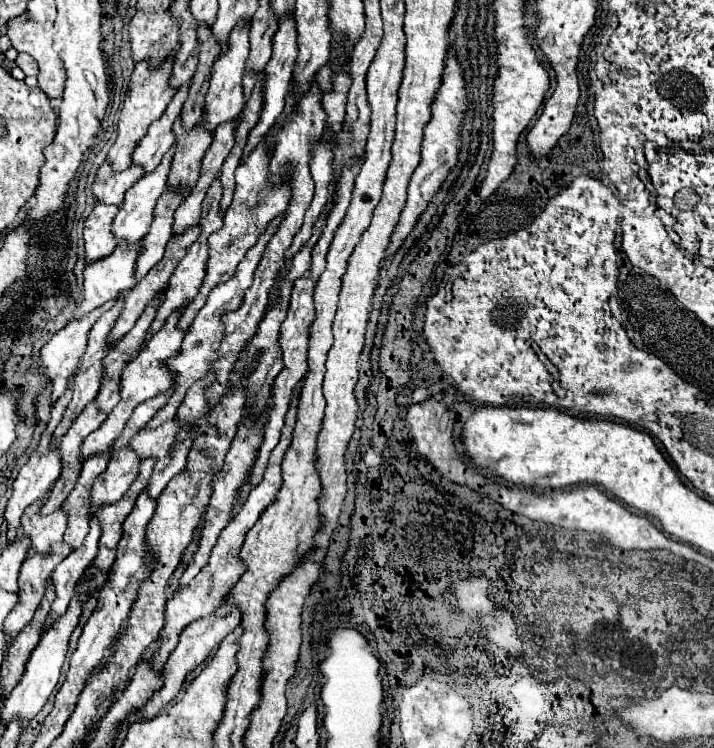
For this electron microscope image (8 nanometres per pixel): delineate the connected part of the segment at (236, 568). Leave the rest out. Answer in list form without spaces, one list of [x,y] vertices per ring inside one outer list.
[[[303,380],[295,386],[295,392],[291,396],[291,406],[289,406],[289,412],[287,412],[287,422],[283,426],[283,432],[281,432],[281,440],[279,444],[275,446],[275,450],[271,452],[269,456],[269,464],[265,468],[265,474],[263,474],[263,480],[253,486],[253,490],[249,492],[249,498],[245,500],[245,504],[241,506],[239,514],[227,524],[227,528],[221,532],[217,544],[213,546],[211,550],[211,558],[207,562],[207,566],[203,566],[203,570],[185,586],[181,586],[181,590],[175,594],[175,598],[171,598],[167,602],[167,608],[165,608],[165,626],[161,630],[161,638],[157,642],[163,642],[163,646],[159,646],[159,662],[165,662],[169,658],[169,654],[175,650],[177,642],[179,642],[179,634],[195,620],[211,614],[211,610],[215,610],[215,602],[219,602],[219,594],[227,594],[227,590],[241,578],[241,574],[247,570],[245,562],[239,558],[239,550],[243,546],[243,540],[245,540],[245,534],[247,530],[251,530],[251,526],[261,518],[261,514],[265,512],[265,508],[269,504],[275,502],[275,494],[279,492],[279,488],[283,486],[283,478],[281,478],[281,460],[283,460],[283,454],[285,450],[289,448],[291,444],[291,438],[293,438],[293,428],[295,428],[295,414],[297,414],[297,404],[299,404],[299,394],[301,394],[301,388],[303,388]]]

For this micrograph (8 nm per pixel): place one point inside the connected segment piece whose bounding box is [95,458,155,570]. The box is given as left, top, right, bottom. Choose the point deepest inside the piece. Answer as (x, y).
(112, 516)

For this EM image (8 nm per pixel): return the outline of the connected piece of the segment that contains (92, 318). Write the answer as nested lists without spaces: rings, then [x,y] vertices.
[[[107,302],[83,318],[71,320],[41,348],[41,364],[45,366],[47,376],[53,380],[53,402],[67,390],[67,380],[71,374],[75,374],[81,356],[85,354],[91,326],[111,306],[115,306],[115,302]]]

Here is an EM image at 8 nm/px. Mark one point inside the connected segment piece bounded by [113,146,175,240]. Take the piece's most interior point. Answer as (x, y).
(134, 218)

